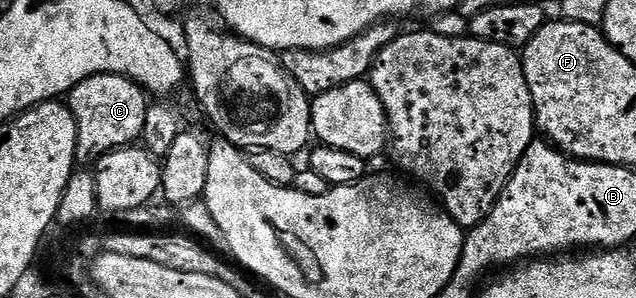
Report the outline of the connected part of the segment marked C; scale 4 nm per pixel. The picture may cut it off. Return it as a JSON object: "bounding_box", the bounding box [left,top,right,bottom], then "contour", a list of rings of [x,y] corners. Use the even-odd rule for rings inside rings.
{"bounding_box":[67,72,150,166],"contour":[[[106,72],[79,82],[79,86],[68,92],[67,103],[75,118],[77,158],[85,166],[96,165],[99,157],[140,141],[150,105],[144,88],[126,76],[112,76]]]}

